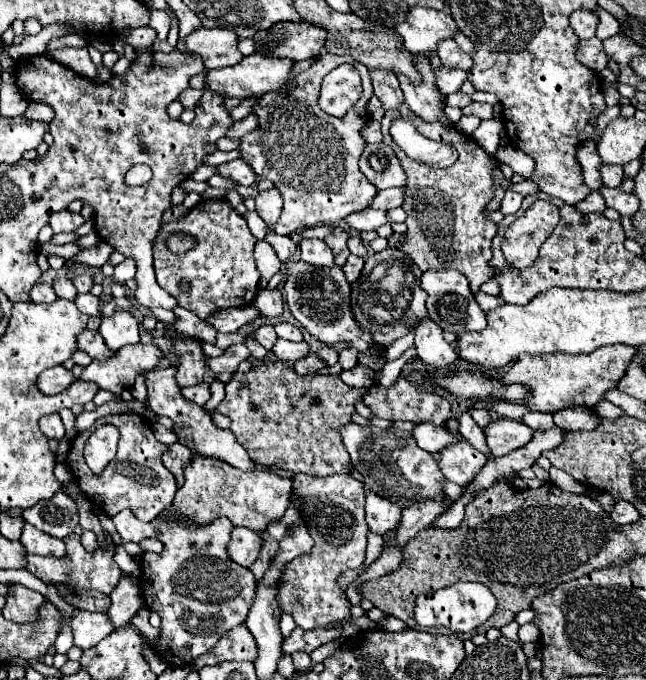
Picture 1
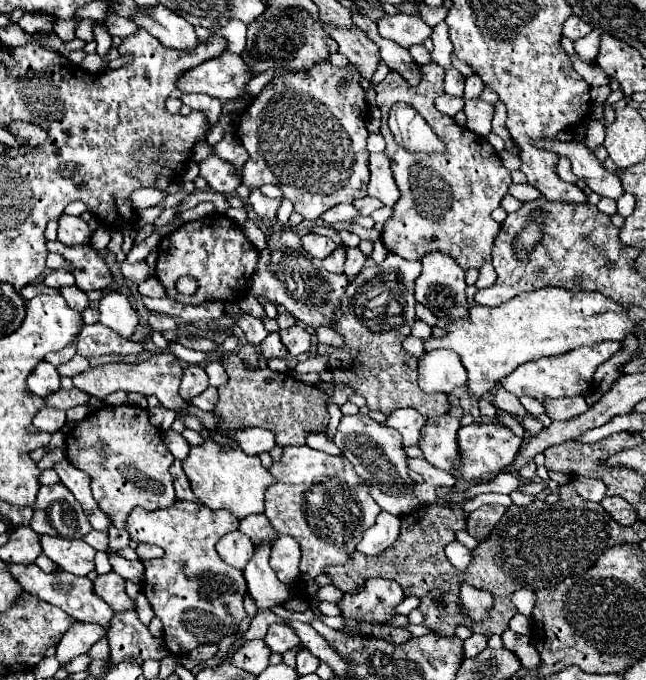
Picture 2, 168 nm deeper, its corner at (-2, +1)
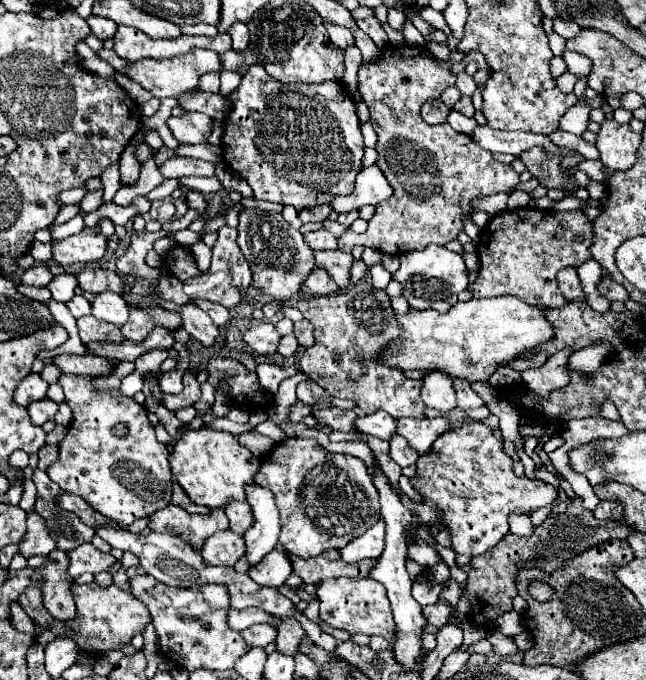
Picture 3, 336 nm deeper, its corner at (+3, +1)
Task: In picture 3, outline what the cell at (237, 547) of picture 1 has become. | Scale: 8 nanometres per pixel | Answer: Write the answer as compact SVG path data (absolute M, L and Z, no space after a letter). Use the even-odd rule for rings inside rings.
M226 529L226 531L218 531L206 539L206 543L202 547L202 557L210 565L234 567L234 563L244 555L244 551L246 551L244 537Z

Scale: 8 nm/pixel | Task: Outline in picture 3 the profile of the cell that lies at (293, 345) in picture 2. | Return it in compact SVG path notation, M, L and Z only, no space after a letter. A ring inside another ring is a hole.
M284 335L284 337L280 339L280 343L278 343L278 353L280 353L282 357L292 357L296 351L298 351L298 341L296 341L296 337L294 337L294 335Z

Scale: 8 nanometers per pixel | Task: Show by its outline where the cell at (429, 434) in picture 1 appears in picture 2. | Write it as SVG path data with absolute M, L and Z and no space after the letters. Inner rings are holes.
M395 409L395 413L391 413L383 421L383 425L399 431L403 447L411 447L411 445L417 445L417 441L421 437L425 417L419 417L419 413L415 409Z

